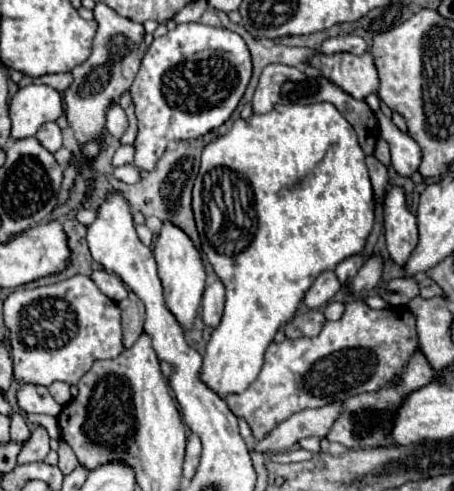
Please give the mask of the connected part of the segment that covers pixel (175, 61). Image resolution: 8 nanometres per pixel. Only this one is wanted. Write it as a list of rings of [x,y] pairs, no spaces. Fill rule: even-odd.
[[[189,22],[155,38],[129,90],[139,120],[135,166],[149,172],[171,140],[199,138],[219,128],[237,108],[249,78],[251,54],[247,54],[247,44],[227,28]]]

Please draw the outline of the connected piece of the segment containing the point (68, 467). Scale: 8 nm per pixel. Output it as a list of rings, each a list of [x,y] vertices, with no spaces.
[[[61,440],[57,452],[59,452],[59,468],[61,468],[61,472],[63,472],[63,474],[71,474],[71,472],[79,466],[79,462],[77,462],[73,450]]]

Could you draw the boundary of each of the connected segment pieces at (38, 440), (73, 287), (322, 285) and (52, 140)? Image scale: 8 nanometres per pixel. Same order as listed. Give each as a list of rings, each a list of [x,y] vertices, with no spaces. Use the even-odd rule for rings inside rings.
[[[35,426],[29,440],[23,444],[17,464],[29,464],[29,462],[41,462],[49,454],[49,436],[43,426]]]
[[[71,276],[57,284],[11,292],[3,302],[3,322],[9,332],[9,344],[15,362],[15,378],[19,382],[51,386],[53,382],[61,380],[67,384],[77,384],[79,378],[91,368],[95,360],[117,358],[121,352],[125,352],[121,310],[117,302],[101,294],[101,290],[89,276]]]
[[[327,270],[327,272],[319,274],[319,278],[313,282],[309,292],[305,294],[303,302],[307,308],[319,308],[319,306],[327,304],[339,290],[341,290],[339,278],[335,276],[333,270]]]
[[[55,122],[43,124],[43,126],[37,130],[35,138],[37,138],[39,144],[41,144],[45,150],[49,150],[51,154],[55,154],[55,152],[61,148],[61,128],[59,128]]]

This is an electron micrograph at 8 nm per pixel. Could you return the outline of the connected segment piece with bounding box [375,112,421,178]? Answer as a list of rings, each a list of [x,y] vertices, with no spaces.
[[[377,112],[375,116],[379,120],[379,130],[381,130],[379,136],[389,142],[393,168],[403,178],[411,178],[419,170],[419,164],[421,164],[421,150],[417,142],[409,134],[401,134],[397,126],[383,112]]]

